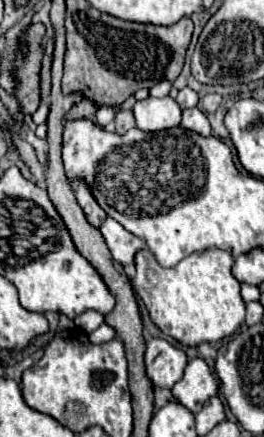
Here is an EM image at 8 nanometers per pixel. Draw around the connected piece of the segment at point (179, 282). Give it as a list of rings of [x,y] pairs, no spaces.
[[[143,248],[135,254],[135,290],[143,300],[153,324],[173,340],[185,346],[201,342],[219,342],[231,336],[245,320],[245,302],[239,294],[239,282],[231,274],[233,256],[225,250],[201,250],[183,258],[173,268],[163,268],[155,256]]]

